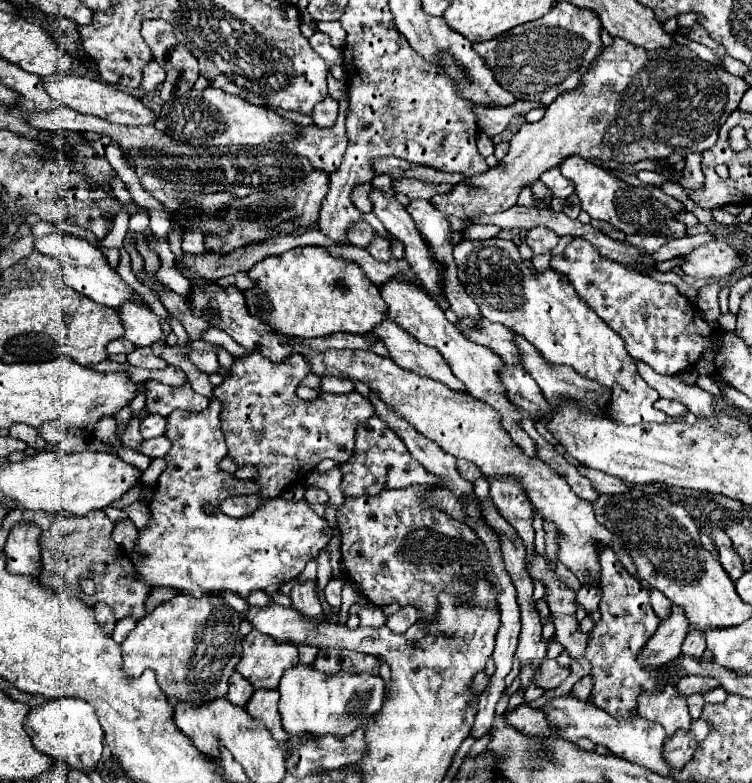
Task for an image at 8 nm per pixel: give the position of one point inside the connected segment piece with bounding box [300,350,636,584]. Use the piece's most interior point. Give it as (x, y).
(462, 426)

